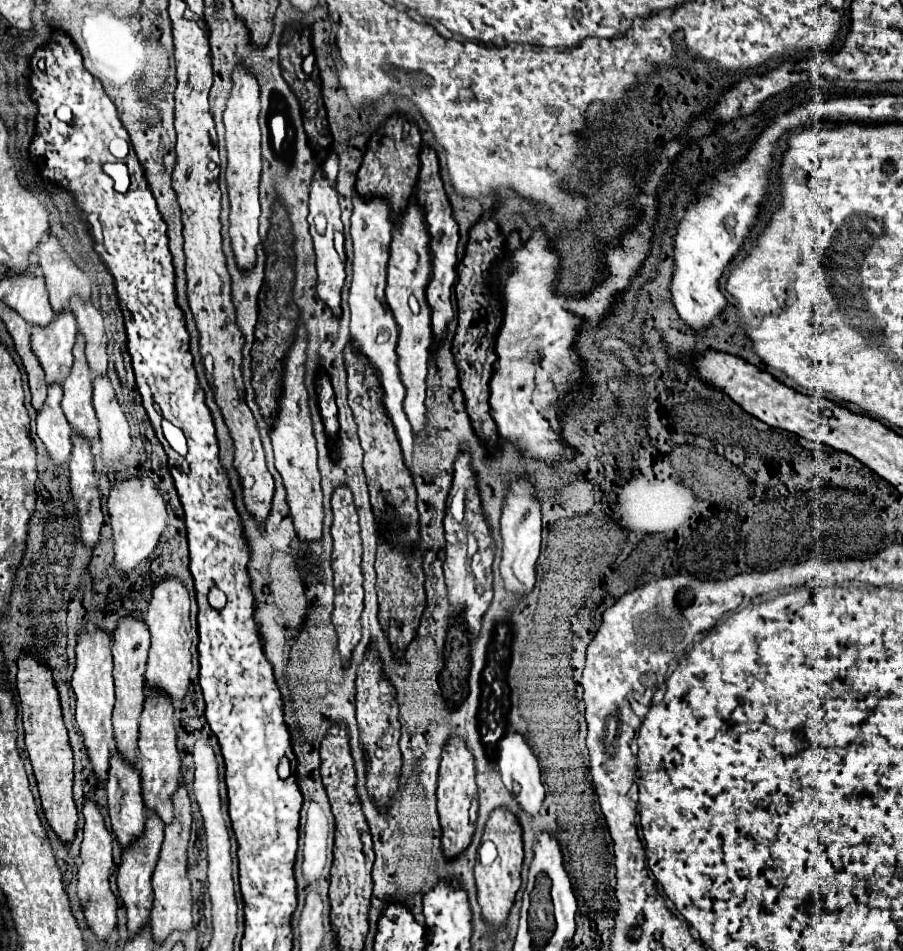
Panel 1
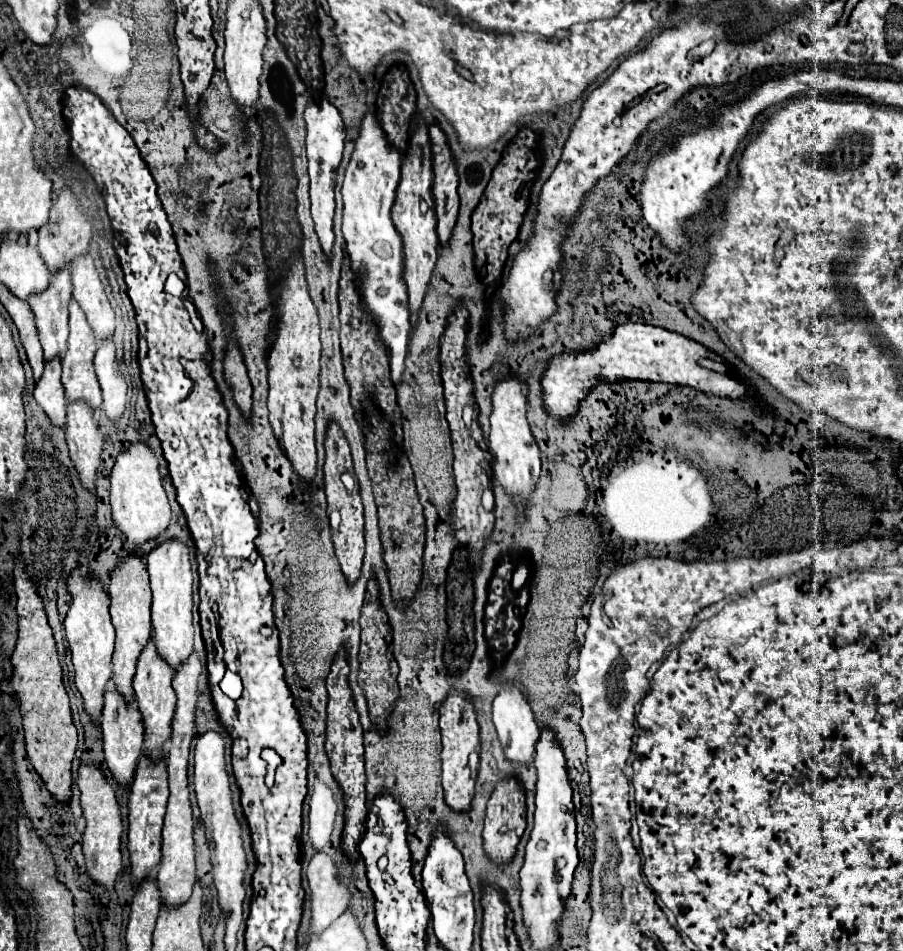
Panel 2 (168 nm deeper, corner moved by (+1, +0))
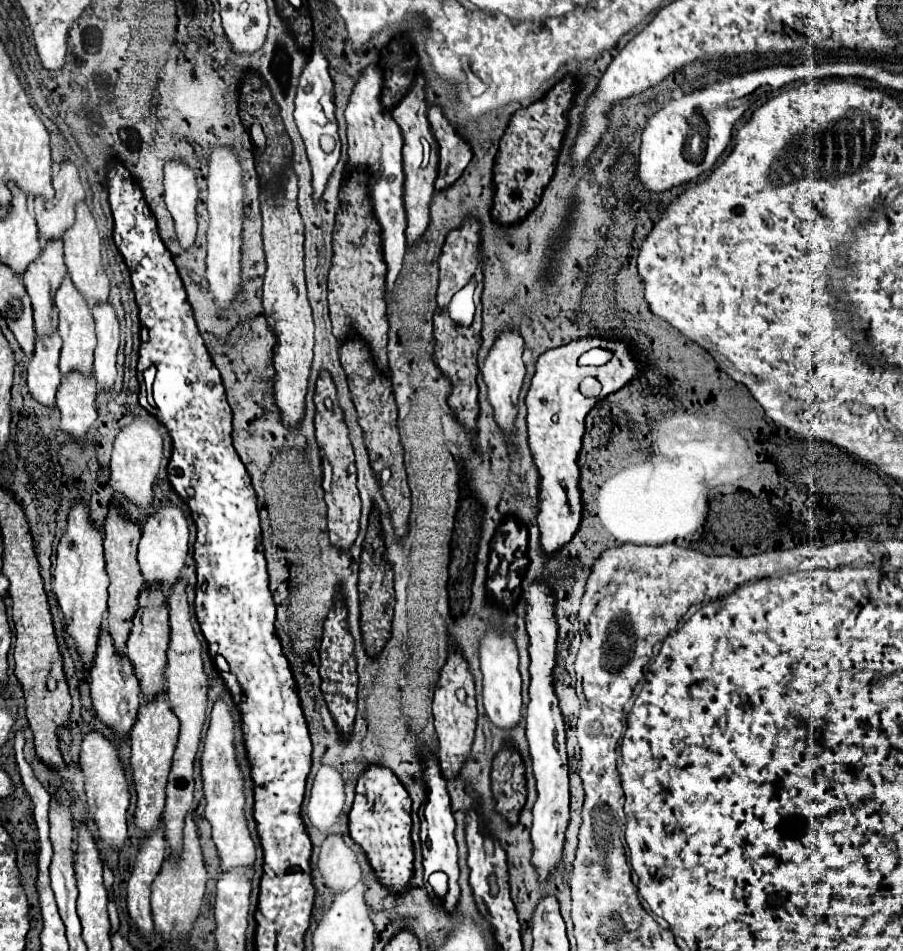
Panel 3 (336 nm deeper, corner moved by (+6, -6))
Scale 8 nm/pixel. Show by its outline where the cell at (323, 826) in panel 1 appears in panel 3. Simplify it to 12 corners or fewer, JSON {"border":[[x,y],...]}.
{"border":[[323,765],[313,781],[309,819],[329,831],[345,803],[339,769]]}

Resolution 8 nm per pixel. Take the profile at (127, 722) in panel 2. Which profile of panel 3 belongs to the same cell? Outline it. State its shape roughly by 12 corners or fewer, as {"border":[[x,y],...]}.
{"border":[[101,627],[91,677],[93,707],[117,735],[133,727],[139,679]]}

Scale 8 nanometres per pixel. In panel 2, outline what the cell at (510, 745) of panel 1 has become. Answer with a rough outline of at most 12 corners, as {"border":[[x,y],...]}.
{"border":[[516,687],[492,703],[510,763],[534,763],[540,729]]}

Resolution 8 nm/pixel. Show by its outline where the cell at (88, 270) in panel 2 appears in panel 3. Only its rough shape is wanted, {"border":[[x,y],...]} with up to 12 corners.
{"border":[[85,201],[63,235],[67,271],[89,305],[109,295],[101,237]]}

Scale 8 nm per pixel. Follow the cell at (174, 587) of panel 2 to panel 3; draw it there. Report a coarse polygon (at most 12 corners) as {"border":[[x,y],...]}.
{"border":[[165,503],[141,529],[139,567],[165,591],[187,557],[187,517]]}

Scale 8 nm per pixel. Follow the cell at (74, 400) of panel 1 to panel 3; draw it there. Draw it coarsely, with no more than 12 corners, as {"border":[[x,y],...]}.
{"border":[[69,275],[57,289],[61,373],[93,373],[95,319]]}

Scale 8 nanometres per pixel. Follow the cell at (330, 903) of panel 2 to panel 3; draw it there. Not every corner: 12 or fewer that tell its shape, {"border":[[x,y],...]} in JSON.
{"border":[[329,833],[319,871],[333,893],[361,879],[357,853]]}

